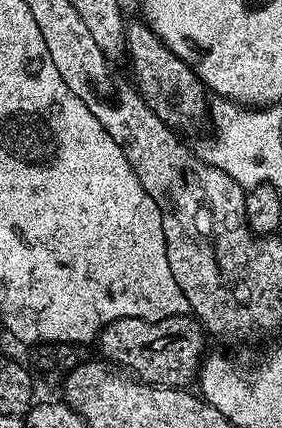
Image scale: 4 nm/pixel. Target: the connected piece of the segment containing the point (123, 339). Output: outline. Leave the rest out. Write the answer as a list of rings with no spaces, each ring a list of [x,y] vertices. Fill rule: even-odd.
[[[185,314],[173,315],[155,323],[147,319],[117,319],[99,331],[96,346],[103,355],[99,356],[107,364],[118,362],[119,368],[143,383],[186,389],[197,380],[202,360],[208,351],[206,339],[208,335],[202,324]]]

